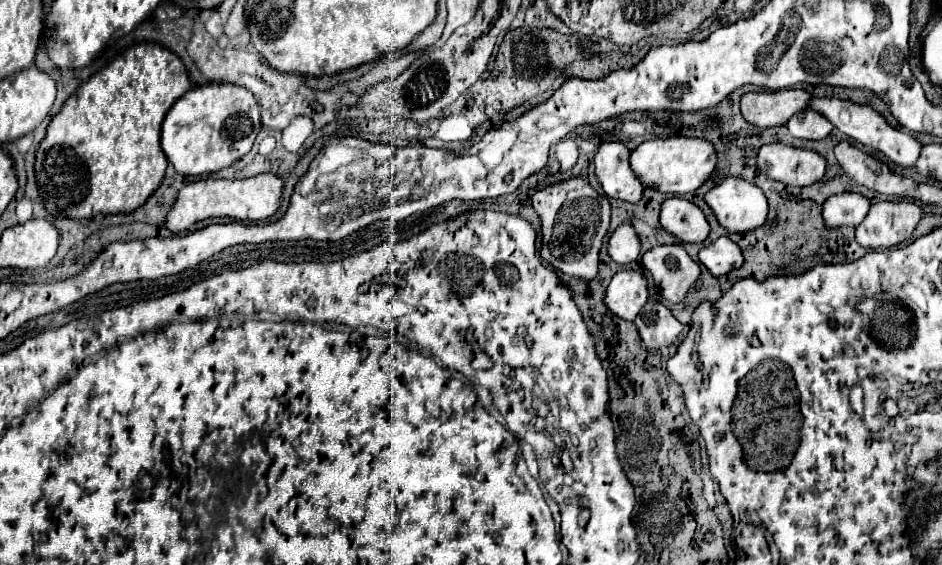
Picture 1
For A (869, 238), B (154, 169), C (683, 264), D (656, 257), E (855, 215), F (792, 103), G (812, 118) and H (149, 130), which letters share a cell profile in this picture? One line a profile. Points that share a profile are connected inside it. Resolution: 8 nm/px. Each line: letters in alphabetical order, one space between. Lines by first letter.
A
B H
C D
E
F
G

